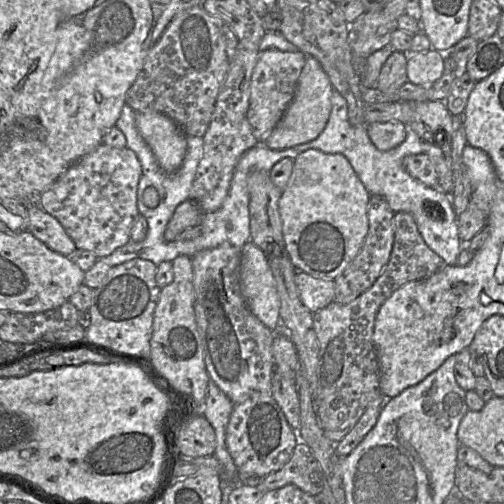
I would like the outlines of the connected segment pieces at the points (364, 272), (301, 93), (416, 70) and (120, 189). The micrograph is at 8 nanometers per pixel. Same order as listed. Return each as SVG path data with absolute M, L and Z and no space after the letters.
M371 195L368 204L369 228L367 235L356 257L345 270L334 279L335 298L333 301L342 304L353 301L360 294L369 289L380 276L389 261L394 243L394 214L387 200L382 195Z
M307 56L298 79L294 98L271 135L265 141L265 145L273 150L282 150L309 142L318 137L329 120L333 90L329 76L320 62L313 56Z
M431 48L427 51L408 53L407 78L416 85L431 85L444 73L444 60L440 51Z
M101 144L72 164L51 187L44 191L39 204L61 223L76 248L89 250L98 258L102 258L131 240L132 228L140 214L137 205L137 190L141 174L141 164L131 149Z

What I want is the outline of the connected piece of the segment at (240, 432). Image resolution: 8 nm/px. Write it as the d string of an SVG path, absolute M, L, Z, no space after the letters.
M252 392L242 402L234 404L226 428L226 446L240 473L266 477L278 471L290 459L300 441L271 392Z

